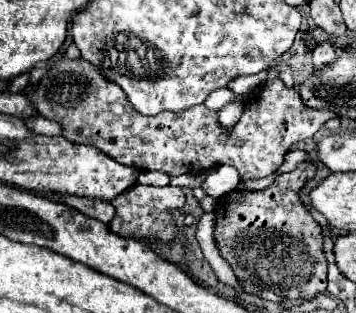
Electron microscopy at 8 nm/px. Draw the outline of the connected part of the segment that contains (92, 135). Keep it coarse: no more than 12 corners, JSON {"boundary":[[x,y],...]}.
{"boundary":[[84,58],[28,100],[62,136],[168,176],[270,176],[334,112],[282,80],[232,130],[204,104],[142,116]]}

